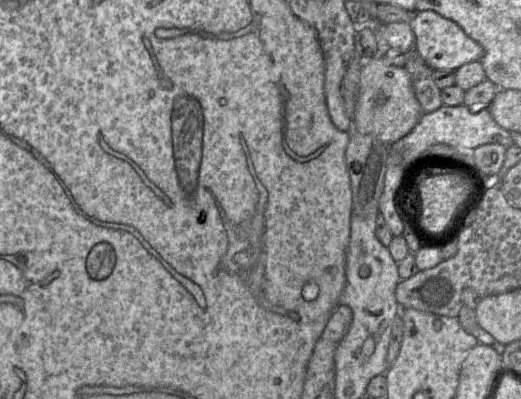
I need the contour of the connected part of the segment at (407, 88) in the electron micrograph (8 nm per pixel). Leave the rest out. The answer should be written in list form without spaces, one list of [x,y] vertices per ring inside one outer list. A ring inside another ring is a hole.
[[[382,54],[365,60],[360,72],[359,96],[352,118],[352,129],[370,135],[386,145],[407,135],[418,123],[423,111],[408,72],[386,63]]]

